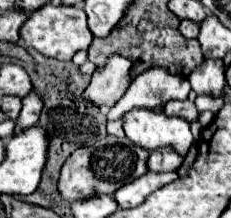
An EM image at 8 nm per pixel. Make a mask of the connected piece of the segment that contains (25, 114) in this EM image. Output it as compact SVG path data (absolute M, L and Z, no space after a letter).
M32 89L26 97L22 97L22 111L16 121L18 131L26 129L28 125L34 125L40 117L40 111L42 111L42 97Z

